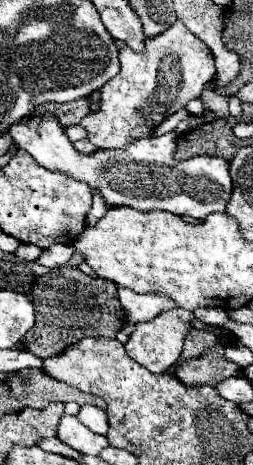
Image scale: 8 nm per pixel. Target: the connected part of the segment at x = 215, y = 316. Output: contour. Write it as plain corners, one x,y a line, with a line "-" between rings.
196,308
192,314
204,324
224,324
224,322
228,322
228,316
222,308

